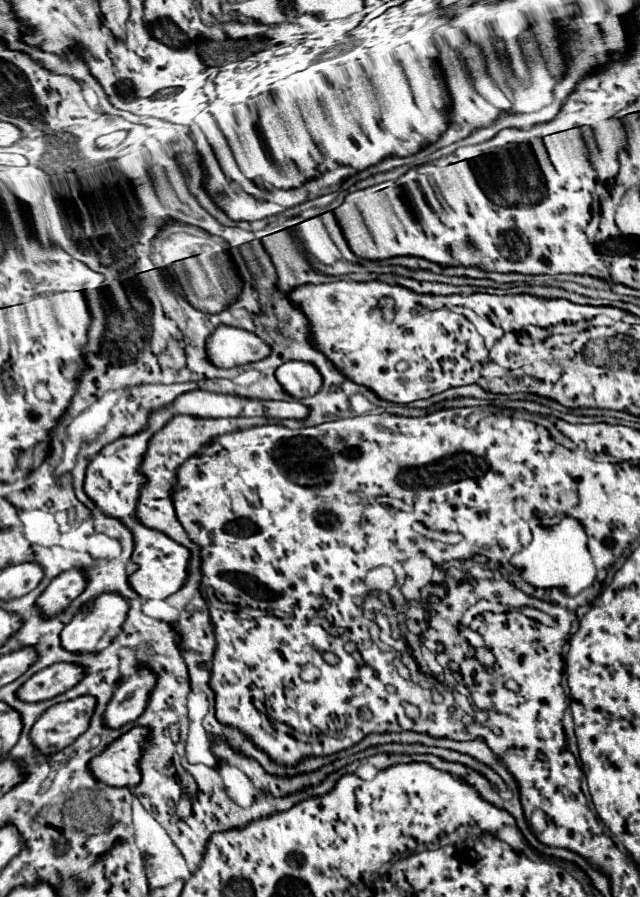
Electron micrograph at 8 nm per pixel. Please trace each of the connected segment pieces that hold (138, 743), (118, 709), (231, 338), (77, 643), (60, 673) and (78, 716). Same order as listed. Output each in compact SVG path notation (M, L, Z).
M144 727L130 729L112 745L108 745L104 753L96 755L88 763L88 769L92 769L92 775L100 783L112 787L136 787L140 783L138 761L146 737L148 737L148 729Z
M138 669L126 683L122 683L114 691L104 711L104 725L110 729L120 729L122 725L136 721L146 709L148 695L154 683L156 677L148 669Z
M220 325L212 337L208 337L208 361L222 369L254 363L268 355L270 347L244 329Z
M104 593L88 605L88 611L78 611L74 615L74 619L62 629L60 645L64 645L64 649L78 653L78 655L98 653L98 651L106 649L114 641L114 637L120 633L126 613L128 613L128 601L124 597L120 597L116 593Z
M56 663L52 667L42 669L40 673L32 675L18 691L16 697L20 701L38 703L48 701L68 689L72 689L84 675L84 669L74 663Z
M78 697L52 705L30 729L30 741L40 753L56 753L80 737L90 723L94 711L94 697Z

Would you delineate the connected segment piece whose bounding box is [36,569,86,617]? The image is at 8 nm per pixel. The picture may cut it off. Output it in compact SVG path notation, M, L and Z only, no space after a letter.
M80 569L64 571L44 589L36 605L40 605L40 613L44 617L56 617L84 591L84 587L86 587L86 579Z

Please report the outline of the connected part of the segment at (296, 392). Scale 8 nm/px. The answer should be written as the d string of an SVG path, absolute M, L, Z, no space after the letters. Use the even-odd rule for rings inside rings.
M288 361L280 365L276 369L276 379L282 385L282 389L294 399L316 395L316 391L322 385L322 377L318 369L312 363L304 363L304 361Z

